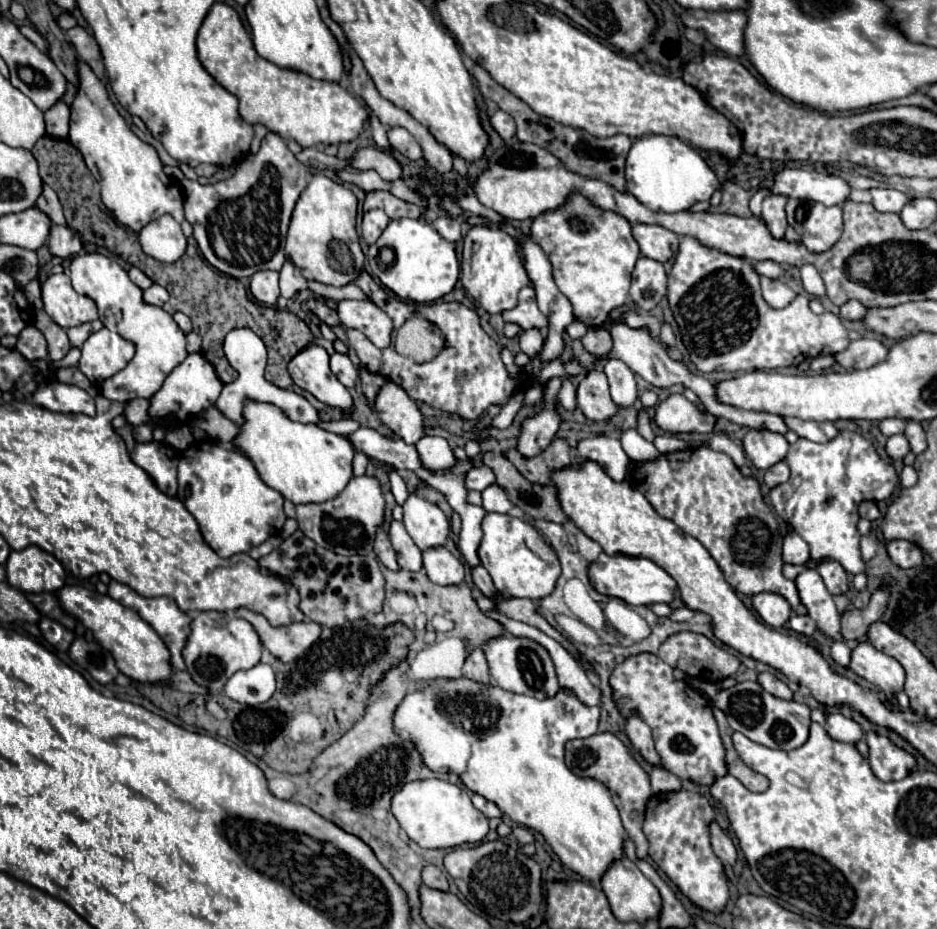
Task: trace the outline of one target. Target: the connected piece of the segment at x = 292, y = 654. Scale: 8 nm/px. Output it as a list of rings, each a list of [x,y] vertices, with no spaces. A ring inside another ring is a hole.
[[[239,608],[235,614],[255,628],[263,648],[267,648],[281,662],[291,662],[301,656],[321,634],[321,626],[309,620],[275,628],[267,622],[267,618],[247,608]]]

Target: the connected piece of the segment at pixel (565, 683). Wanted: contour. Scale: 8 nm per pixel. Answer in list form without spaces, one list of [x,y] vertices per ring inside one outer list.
[[[473,588],[473,598],[477,600],[477,604],[481,606],[481,610],[495,618],[497,622],[501,622],[509,634],[513,636],[525,636],[525,638],[531,638],[535,640],[537,644],[541,644],[543,648],[547,648],[553,664],[555,664],[555,670],[557,670],[557,676],[559,676],[559,684],[563,690],[567,692],[573,692],[585,706],[597,706],[599,704],[599,690],[597,686],[591,684],[585,668],[553,638],[549,638],[547,634],[543,634],[541,630],[533,628],[533,626],[527,626],[523,622],[515,622],[511,618],[503,618],[503,614],[495,614],[495,610],[491,610],[491,602],[487,602],[487,598],[483,598],[483,594]]]

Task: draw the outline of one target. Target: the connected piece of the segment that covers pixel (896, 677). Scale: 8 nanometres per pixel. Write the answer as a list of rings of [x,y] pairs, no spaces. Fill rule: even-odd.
[[[861,642],[853,650],[851,670],[883,692],[897,694],[905,686],[903,666],[895,658],[875,650],[869,642]]]

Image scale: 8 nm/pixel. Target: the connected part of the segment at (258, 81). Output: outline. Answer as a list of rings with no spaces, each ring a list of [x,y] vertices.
[[[215,2],[209,10],[209,14],[205,16],[199,34],[197,34],[197,58],[203,64],[203,68],[225,88],[229,90],[233,96],[237,96],[239,104],[241,104],[241,118],[249,124],[265,124],[271,132],[279,134],[285,140],[295,140],[299,142],[303,148],[307,146],[315,146],[319,142],[323,144],[341,144],[341,142],[351,142],[355,140],[361,132],[363,132],[363,124],[367,120],[367,112],[361,104],[359,98],[355,98],[345,86],[337,84],[337,82],[325,82],[325,80],[313,80],[311,76],[303,74],[303,72],[295,72],[295,70],[285,70],[279,68],[275,64],[271,64],[269,60],[261,58],[255,48],[253,48],[253,40],[247,34],[239,14],[223,4],[223,2]]]

